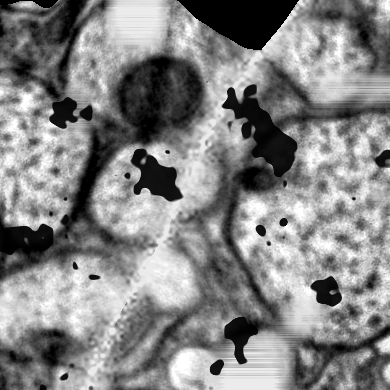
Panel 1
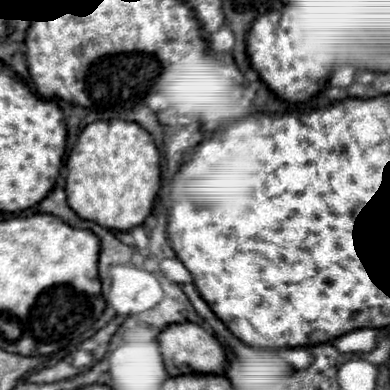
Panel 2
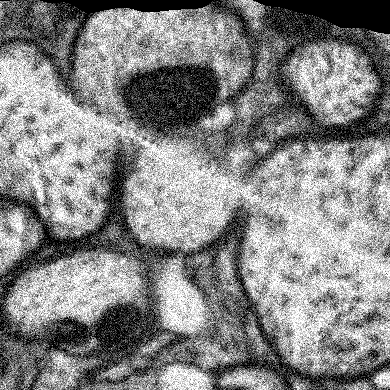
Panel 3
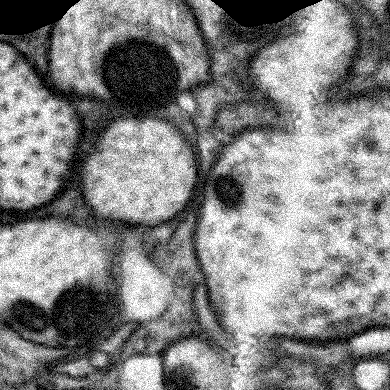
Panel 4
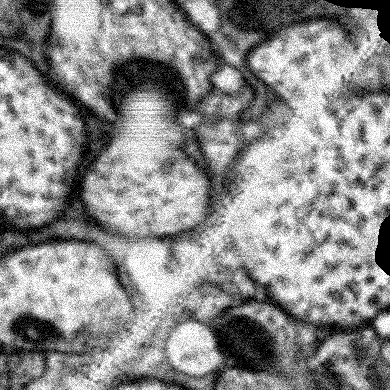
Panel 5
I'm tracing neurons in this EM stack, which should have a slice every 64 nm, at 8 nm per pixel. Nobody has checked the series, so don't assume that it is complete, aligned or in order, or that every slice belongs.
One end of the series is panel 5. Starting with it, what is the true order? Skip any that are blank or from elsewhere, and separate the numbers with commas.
5, 1, 3, 4, 2

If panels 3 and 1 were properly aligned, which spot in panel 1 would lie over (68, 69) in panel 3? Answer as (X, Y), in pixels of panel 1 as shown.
(61, 86)

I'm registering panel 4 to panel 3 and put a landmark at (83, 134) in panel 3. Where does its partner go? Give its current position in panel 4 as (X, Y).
(42, 127)

